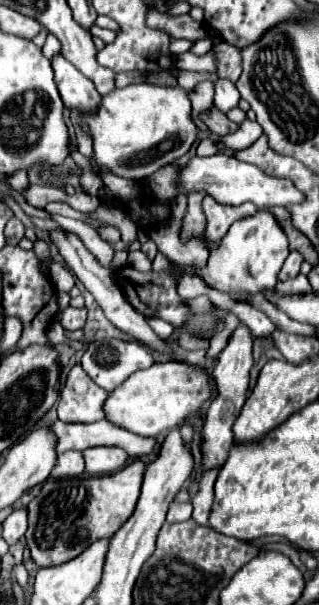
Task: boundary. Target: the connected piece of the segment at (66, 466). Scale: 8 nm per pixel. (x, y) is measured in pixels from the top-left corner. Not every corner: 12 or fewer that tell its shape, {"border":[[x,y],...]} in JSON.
{"border":[[63,452],[51,478],[81,476],[85,472],[81,452]]}

